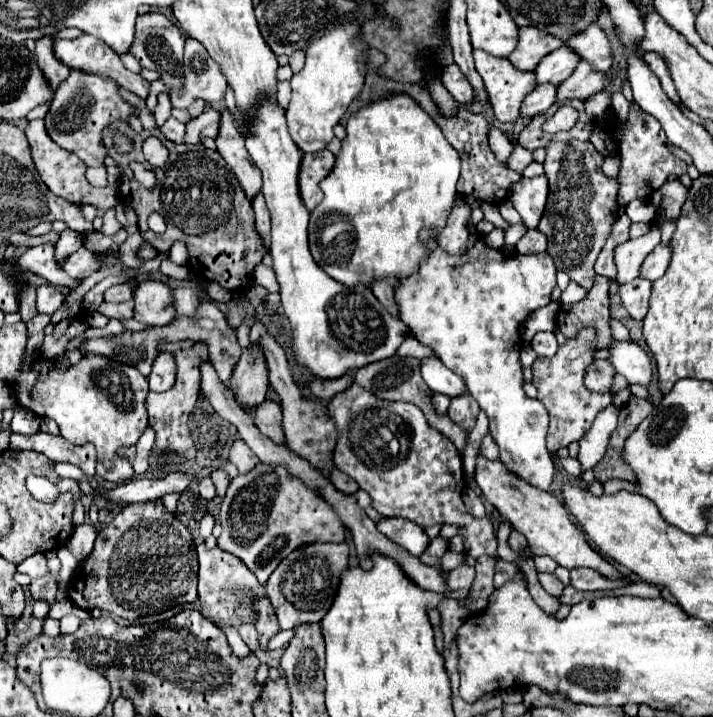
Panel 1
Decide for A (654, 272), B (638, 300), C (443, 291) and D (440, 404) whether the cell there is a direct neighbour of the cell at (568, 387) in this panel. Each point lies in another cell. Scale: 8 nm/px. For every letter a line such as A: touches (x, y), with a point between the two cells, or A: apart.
A: apart
B: apart
C: touches (548, 425)
D: apart

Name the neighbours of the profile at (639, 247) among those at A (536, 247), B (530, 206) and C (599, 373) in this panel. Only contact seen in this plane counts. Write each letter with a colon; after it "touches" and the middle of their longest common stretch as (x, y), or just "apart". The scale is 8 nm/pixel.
A: apart
B: apart
C: apart

